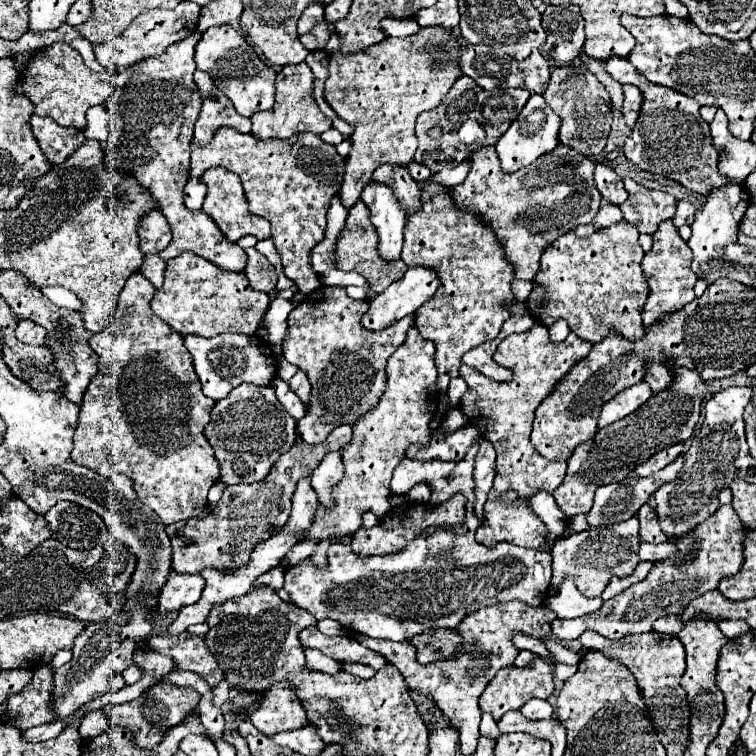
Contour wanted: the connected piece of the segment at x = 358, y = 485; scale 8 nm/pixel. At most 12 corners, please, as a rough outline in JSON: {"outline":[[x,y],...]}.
{"outline":[[411,326],[379,404],[341,450],[315,540],[389,512],[389,482],[437,412],[435,346]]}

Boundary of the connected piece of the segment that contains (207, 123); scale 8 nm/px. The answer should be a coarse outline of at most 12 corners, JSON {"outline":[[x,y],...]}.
{"outline":[[195,70],[203,96],[195,122],[197,146],[207,146],[223,126],[243,134],[251,120],[235,112],[209,74]]}

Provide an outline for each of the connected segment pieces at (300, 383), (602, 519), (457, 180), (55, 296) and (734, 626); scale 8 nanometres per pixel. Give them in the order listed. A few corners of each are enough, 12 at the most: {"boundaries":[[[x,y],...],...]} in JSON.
{"boundaries":[[[295,374],[289,380],[289,388],[309,410],[311,384],[307,374]],[[683,456],[647,478],[631,476],[597,488],[589,526],[625,522],[665,482]],[[469,162],[433,174],[429,182],[453,188],[465,180]],[[63,286],[39,288],[53,304],[81,310],[81,300]],[[719,622],[717,626],[727,638],[749,632],[745,622]]]}

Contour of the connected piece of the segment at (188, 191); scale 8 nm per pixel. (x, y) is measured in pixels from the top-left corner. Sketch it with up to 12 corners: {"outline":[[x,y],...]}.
{"outline":[[189,178],[185,206],[201,210],[207,186],[201,178]]}

